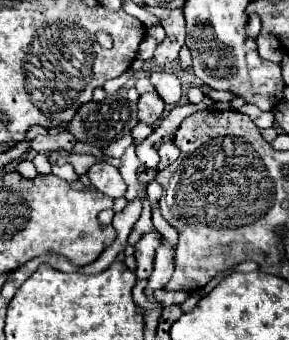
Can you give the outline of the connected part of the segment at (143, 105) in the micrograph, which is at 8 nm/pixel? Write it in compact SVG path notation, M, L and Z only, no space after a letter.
M147 92L139 98L139 122L153 126L165 112L163 100L157 96L157 92Z

